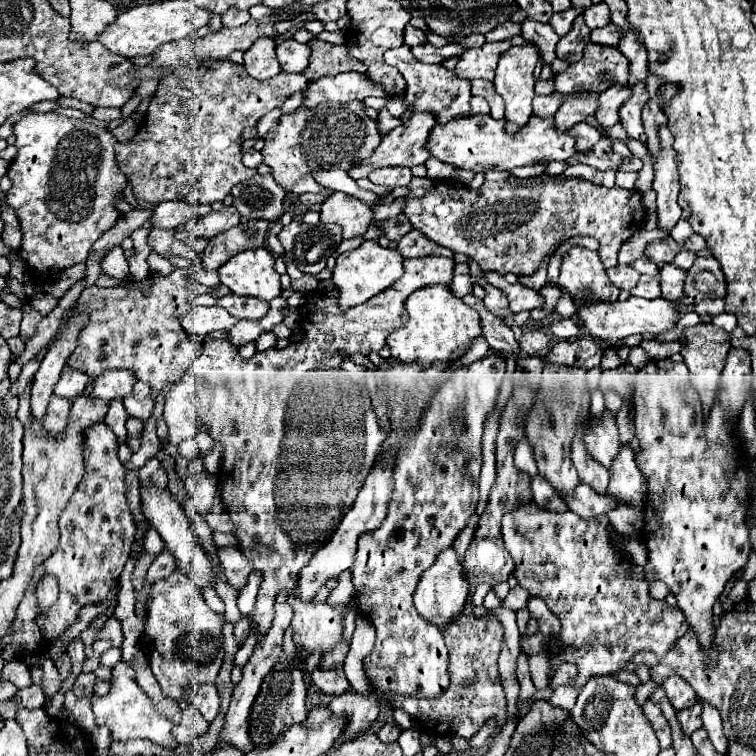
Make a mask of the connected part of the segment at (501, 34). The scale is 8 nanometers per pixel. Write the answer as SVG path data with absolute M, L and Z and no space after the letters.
M505 21L505 23L497 25L493 31L489 31L485 37L487 37L487 41L503 41L503 39L513 39L519 33L521 33L521 23Z

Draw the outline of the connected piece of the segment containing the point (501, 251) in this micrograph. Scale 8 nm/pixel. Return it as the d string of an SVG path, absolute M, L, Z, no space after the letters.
M543 173L519 185L511 181L485 181L479 189L469 189L467 185L457 185L449 179L437 181L429 177L413 177L411 185L407 187L409 193L405 195L403 215L411 221L413 229L419 229L423 235L439 241L439 245L447 245L447 249L453 253L469 255L481 265L485 273L513 273L517 277L531 277L565 239L575 235L589 235L599 239L599 257L605 267L611 267L617 263L619 247L639 229L629 207L629 191L607 189L577 177L565 179Z

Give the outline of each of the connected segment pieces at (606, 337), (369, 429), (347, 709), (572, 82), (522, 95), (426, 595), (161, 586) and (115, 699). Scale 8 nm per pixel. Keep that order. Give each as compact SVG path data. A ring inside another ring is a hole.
M629 297L625 301L615 301L615 303L587 301L587 305L577 307L577 317L591 337L597 337L597 339L609 343L611 349L617 349L623 337L629 337L633 333L641 333L645 337L655 337L659 333L671 331L679 321L679 315L675 311L675 303L663 301L661 297L651 299L651 301L647 301L643 297Z
M439 255L405 259L403 277L359 307L343 311L339 309L335 297L307 303L299 309L299 324L305 331L303 341L285 349L269 348L263 353L255 353L251 359L243 359L229 341L207 339L201 343L201 353L189 365L181 383L173 383L165 395L163 419L169 429L167 439L173 445L179 445L183 439L195 439L201 430L213 437L213 448L204 457L205 469L212 475L219 475L221 479L223 505L235 527L233 535L237 539L237 547L241 547L241 553L251 559L253 569L261 571L257 603L249 615L249 621L259 629L259 639L271 627L277 593L281 589L297 587L299 571L309 563L313 551L325 543L323 539L317 539L317 535L313 535L315 539L289 539L289 523L327 517L337 525L345 511L351 509L367 473L371 471L371 465L375 463L375 457L381 451L381 443L387 437L377 423L371 399L361 395L365 391L365 367L351 363L351 359L343 357L339 351L347 351L347 355L357 351L363 355L369 351L379 351L385 345L387 333L395 331L399 325L403 325L403 321L407 321L403 301L421 285L449 285L453 267L453 259Z
M369 681L369 685L371 685L371 695L359 695L359 693L355 693L355 689L347 689L343 695L335 697L329 703L329 707L335 715L347 713L347 717L349 717L349 725L345 731L347 735L367 729L377 719L379 699L375 695L375 687L371 681Z
M589 43L581 61L555 77L555 89L563 95L601 93L609 85L629 79L629 61L617 47Z
M523 45L523 47L511 47L507 53L503 53L503 57L499 59L499 69L495 75L495 91L503 97L505 101L505 133L517 133L533 115L531 113L531 101L535 97L535 79L533 79L533 69L535 63L539 59L537 47L535 45Z
M445 549L443 553L439 553L435 563L421 573L421 579L415 589L415 597L413 597L415 609L419 611L423 619L431 621L437 627L445 627L455 615L461 613L467 593L469 593L469 583L463 573L463 563L457 559L455 549Z
M175 569L169 577L165 577L163 581L157 581L153 585L151 603L149 603L147 619L145 619L145 645L149 647L147 657L151 663L153 675L165 697L171 697L175 701L189 699L191 689L215 683L219 669L223 665L223 655L225 655L221 629L223 629L223 617L207 607L199 587L181 569Z
M119 661L115 667L115 683L109 691L109 695L91 697L91 709L95 715L97 725L105 725L111 731L113 741L127 741L127 739L149 739L161 747L177 747L177 741L171 737L173 723L165 719L151 703L151 699L145 695L145 691L137 685L133 667L127 661Z

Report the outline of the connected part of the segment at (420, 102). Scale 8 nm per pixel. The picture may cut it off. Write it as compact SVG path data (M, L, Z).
M401 45L397 49L389 49L385 53L385 61L389 65L395 65L399 69L399 73L405 77L407 93L405 93L403 99L407 103L415 105L413 111L431 111L431 113L437 115L437 123L451 121L459 115L469 115L471 113L471 109L469 109L471 81L465 81L465 79L457 77L455 71L445 69L441 63L427 64L417 61L407 45Z

